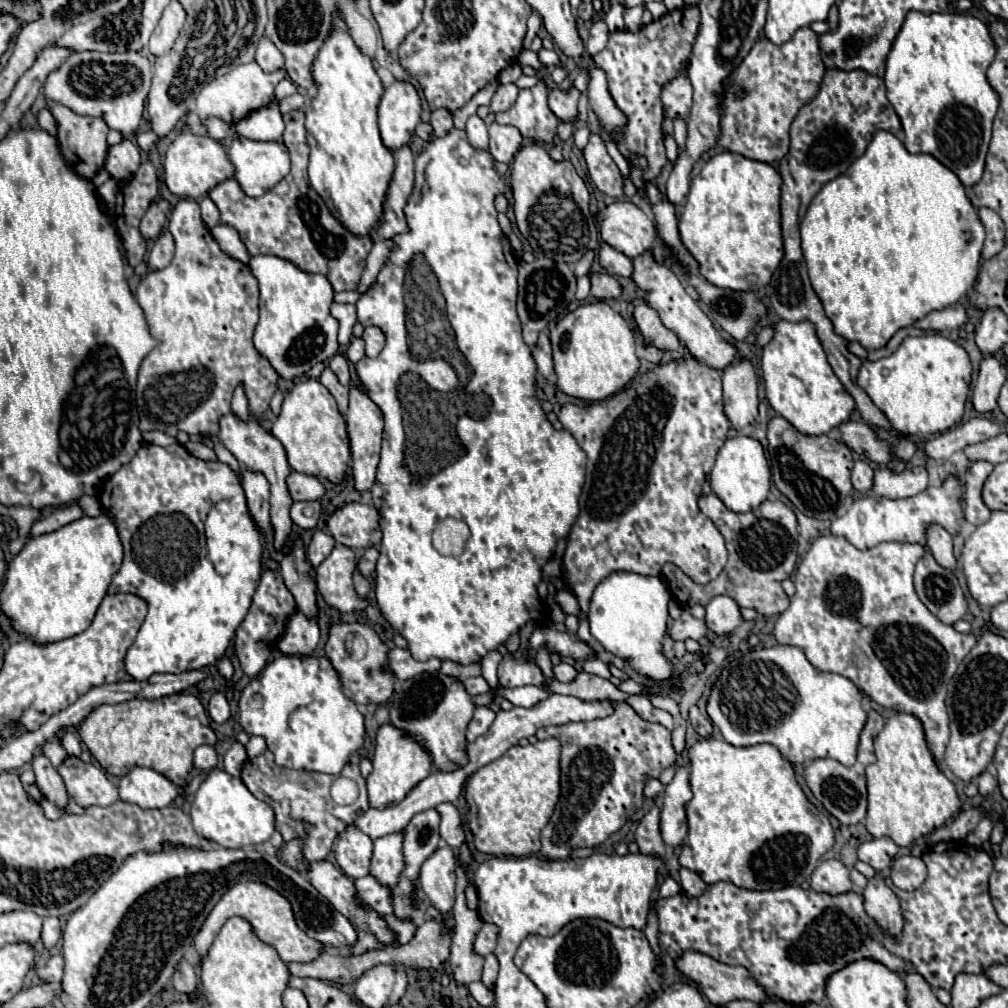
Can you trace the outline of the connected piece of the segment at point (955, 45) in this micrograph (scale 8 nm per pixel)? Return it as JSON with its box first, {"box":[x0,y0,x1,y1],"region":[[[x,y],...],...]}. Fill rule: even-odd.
{"box":[883,12,999,186],"region":[[[909,12],[887,54],[883,80],[887,86],[887,100],[891,102],[903,124],[905,148],[911,154],[925,152],[935,156],[941,164],[945,164],[949,170],[957,174],[963,186],[979,182],[985,168],[993,118],[999,106],[999,96],[989,86],[985,76],[987,66],[993,62],[993,58],[995,58],[995,42],[987,26],[971,14],[947,14],[947,12],[939,14]]]}

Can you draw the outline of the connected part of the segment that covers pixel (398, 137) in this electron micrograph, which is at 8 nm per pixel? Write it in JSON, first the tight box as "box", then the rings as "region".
{"box":[379,82,421,150],"region":[[[407,82],[391,84],[379,104],[379,132],[389,150],[399,150],[411,142],[421,116],[421,98]]]}

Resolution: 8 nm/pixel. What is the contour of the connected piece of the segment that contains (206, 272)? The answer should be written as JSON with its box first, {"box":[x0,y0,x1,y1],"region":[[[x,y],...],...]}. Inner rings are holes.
{"box":[137,200,277,436],"region":[[[179,200],[171,212],[169,228],[175,240],[175,256],[165,270],[149,272],[137,286],[137,304],[145,312],[151,336],[159,342],[141,362],[137,376],[137,412],[141,430],[161,430],[169,436],[177,432],[209,434],[219,432],[219,416],[231,410],[231,396],[237,382],[245,384],[249,410],[261,416],[277,390],[277,372],[253,346],[253,330],[259,320],[259,288],[247,264],[221,252],[211,232],[201,220],[195,200]]]}

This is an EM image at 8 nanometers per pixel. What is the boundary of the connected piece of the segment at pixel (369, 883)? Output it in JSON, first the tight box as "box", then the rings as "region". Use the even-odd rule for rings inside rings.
{"box":[353,878,391,916],"region":[[[357,878],[353,880],[355,886],[355,896],[363,902],[363,906],[375,910],[377,914],[385,916],[391,914],[391,888],[381,886],[375,878]]]}

